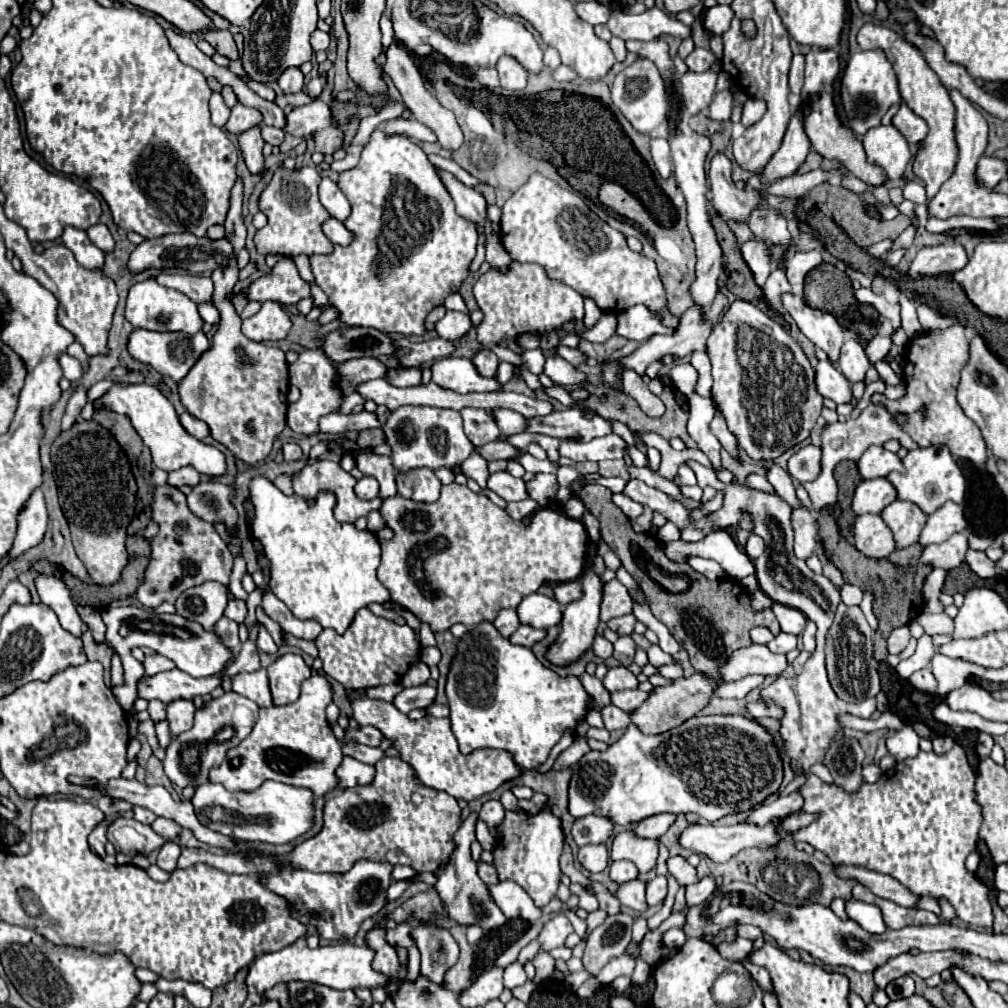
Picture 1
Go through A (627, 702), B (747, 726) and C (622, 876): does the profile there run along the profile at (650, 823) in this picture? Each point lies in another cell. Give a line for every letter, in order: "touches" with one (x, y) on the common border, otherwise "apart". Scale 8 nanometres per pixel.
A: apart
B: touches (655, 814)
C: apart

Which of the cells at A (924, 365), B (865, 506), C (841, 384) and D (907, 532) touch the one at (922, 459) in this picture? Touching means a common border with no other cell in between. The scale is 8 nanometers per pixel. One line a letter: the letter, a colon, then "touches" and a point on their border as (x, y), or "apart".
A: touches (940, 445)
B: touches (891, 485)
C: apart
D: touches (914, 504)

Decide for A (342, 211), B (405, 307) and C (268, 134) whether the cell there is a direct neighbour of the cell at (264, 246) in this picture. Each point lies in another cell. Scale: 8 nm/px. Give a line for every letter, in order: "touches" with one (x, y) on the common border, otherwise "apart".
A: touches (319, 200)
B: touches (322, 253)
C: apart

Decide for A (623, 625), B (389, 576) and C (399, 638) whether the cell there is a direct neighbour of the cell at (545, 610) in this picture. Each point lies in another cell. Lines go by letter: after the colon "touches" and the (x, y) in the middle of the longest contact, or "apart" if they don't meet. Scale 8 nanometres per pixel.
A: apart
B: touches (524, 597)
C: apart

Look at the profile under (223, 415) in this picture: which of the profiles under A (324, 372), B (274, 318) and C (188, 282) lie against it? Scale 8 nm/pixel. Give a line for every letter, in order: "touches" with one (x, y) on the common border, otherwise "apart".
A: touches (286, 413)
B: touches (249, 337)
C: touches (213, 287)

